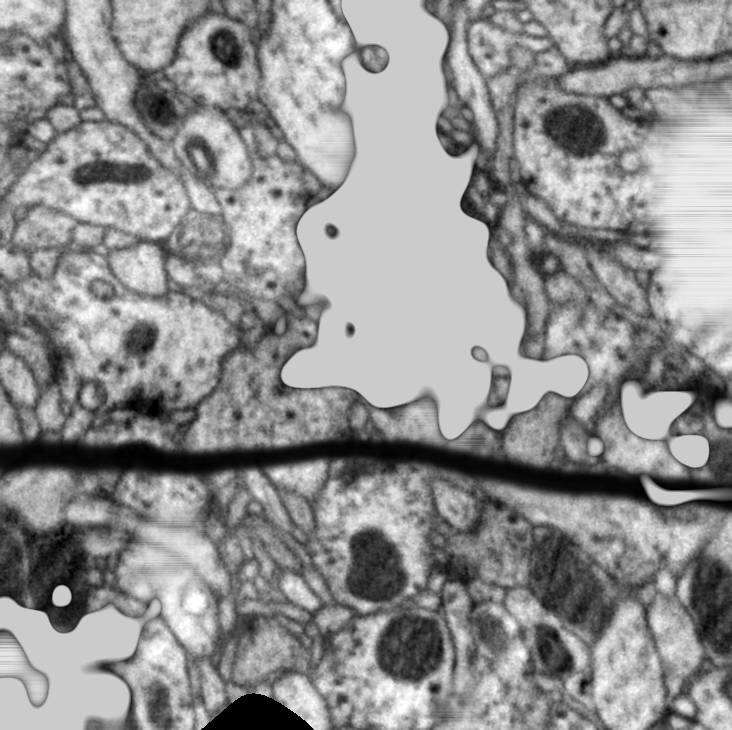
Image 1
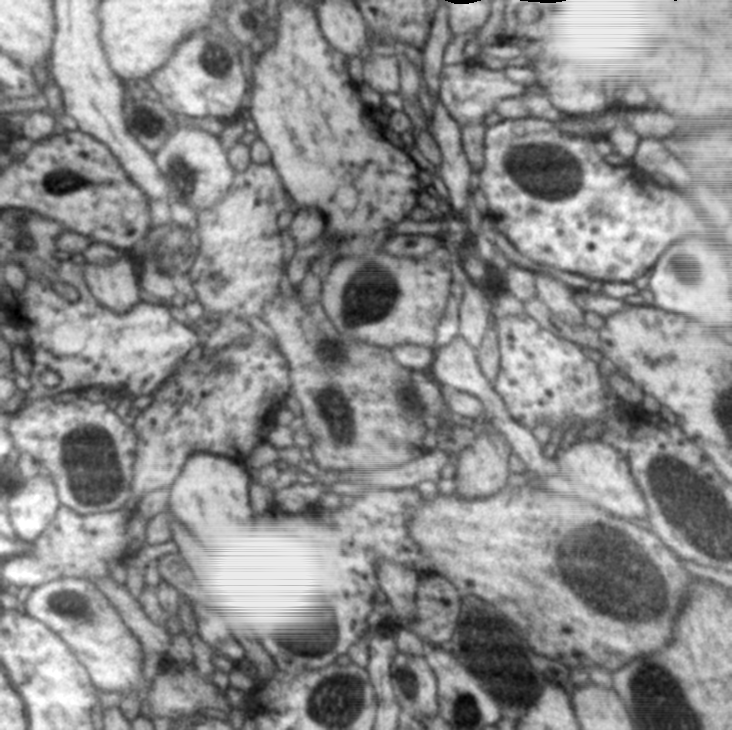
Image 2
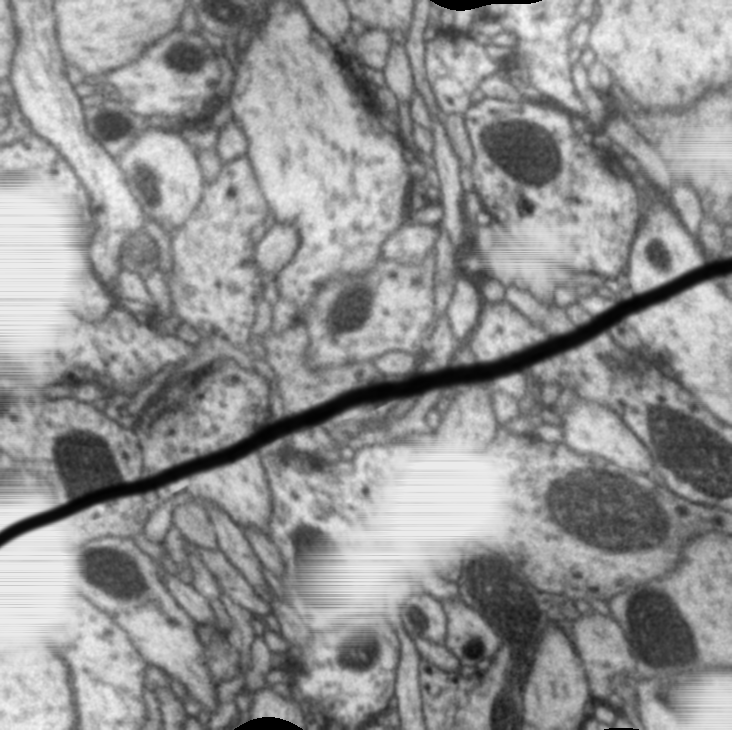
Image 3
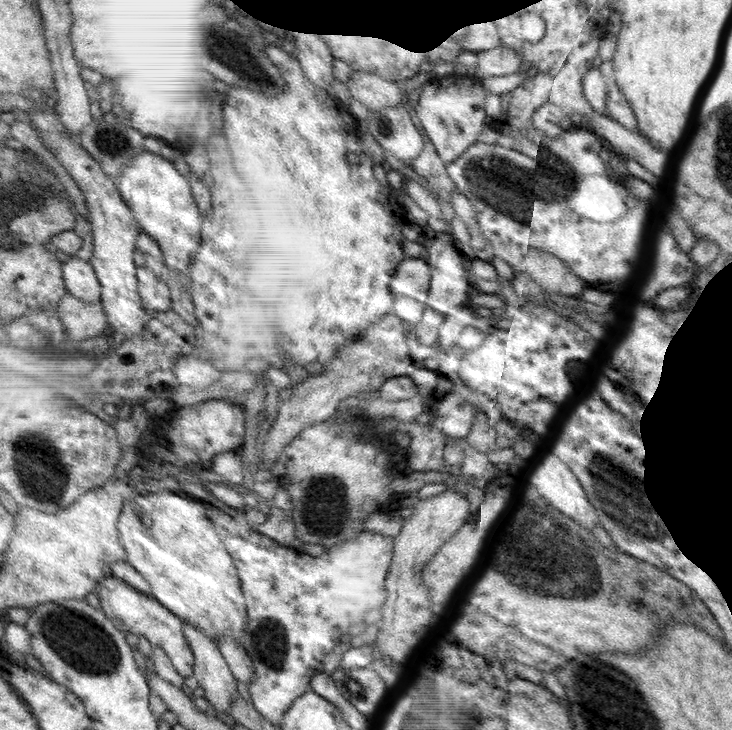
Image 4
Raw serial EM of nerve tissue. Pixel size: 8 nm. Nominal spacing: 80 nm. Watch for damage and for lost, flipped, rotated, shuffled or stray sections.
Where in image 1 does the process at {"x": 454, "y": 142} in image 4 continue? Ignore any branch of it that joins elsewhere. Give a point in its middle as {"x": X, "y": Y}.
{"x": 489, "y": 48}

